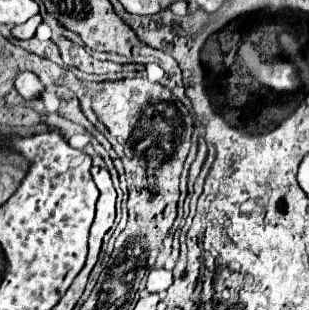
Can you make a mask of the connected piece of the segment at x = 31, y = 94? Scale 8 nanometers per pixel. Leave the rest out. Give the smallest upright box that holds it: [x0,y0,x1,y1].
[16,72,44,100]

